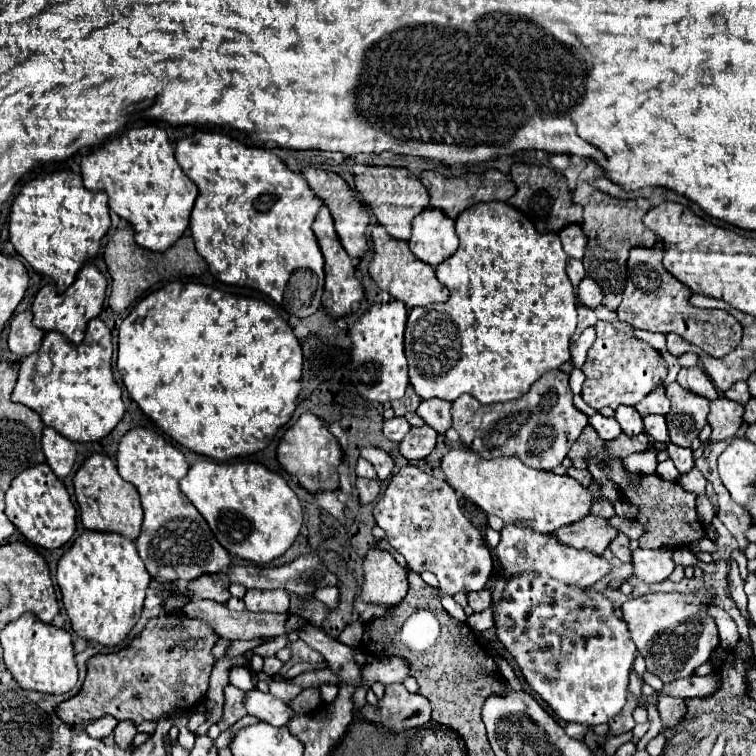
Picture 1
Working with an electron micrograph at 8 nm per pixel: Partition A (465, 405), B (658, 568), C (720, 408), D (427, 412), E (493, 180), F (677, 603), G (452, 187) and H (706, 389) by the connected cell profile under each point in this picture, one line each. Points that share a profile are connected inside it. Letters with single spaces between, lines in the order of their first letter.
A
B
C
D
E G
F
H

